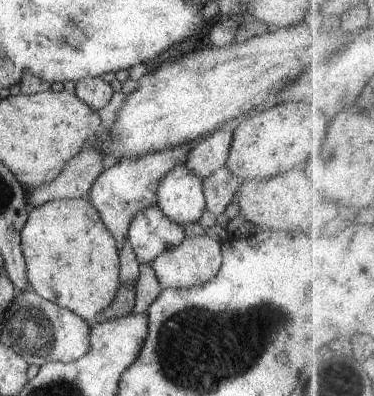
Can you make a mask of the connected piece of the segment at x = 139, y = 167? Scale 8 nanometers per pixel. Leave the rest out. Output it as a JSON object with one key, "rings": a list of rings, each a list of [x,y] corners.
{"rings":[[[203,135],[197,140],[191,140],[172,148],[149,152],[138,158],[118,160],[112,167],[103,170],[93,180],[86,197],[96,207],[101,221],[115,239],[119,250],[128,241],[127,232],[133,218],[139,212],[155,206],[158,202],[157,188],[164,175],[174,167],[183,164],[183,159],[188,156],[188,151],[207,136],[209,135]]]}

